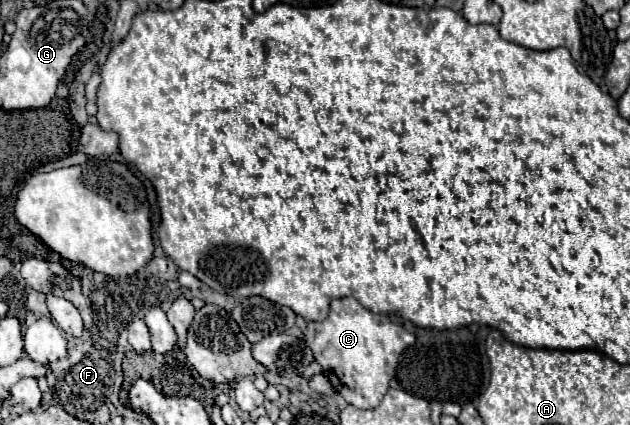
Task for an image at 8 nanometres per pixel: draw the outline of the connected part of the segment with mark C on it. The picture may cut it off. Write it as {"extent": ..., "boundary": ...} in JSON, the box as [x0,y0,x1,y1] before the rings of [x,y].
{"extent":[304,297,414,409],"boundary":[[[354,297],[334,299],[324,321],[310,321],[306,325],[304,339],[336,391],[358,409],[378,407],[388,391],[388,383],[396,375],[402,351],[414,343],[414,335],[402,325],[392,323],[386,315],[372,313]]]}

